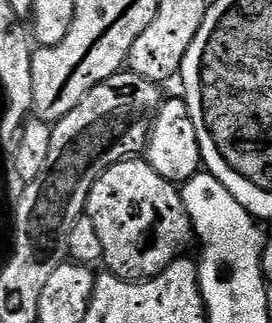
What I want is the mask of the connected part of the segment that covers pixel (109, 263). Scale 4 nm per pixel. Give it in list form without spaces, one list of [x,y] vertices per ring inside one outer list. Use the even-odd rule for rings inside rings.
[[[127,159],[108,167],[92,187],[86,200],[85,216],[92,219],[100,234],[102,261],[105,268],[117,277],[149,279],[164,272],[172,262],[187,252],[186,244],[192,241],[190,216],[182,202],[179,186],[166,181],[144,159]]]

